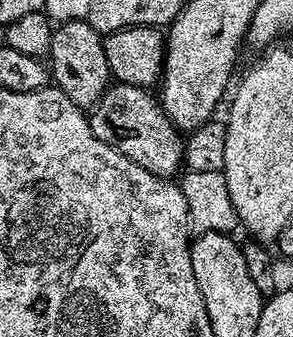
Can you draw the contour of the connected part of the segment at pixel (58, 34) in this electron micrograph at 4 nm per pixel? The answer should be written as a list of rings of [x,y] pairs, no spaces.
[[[75,19],[59,24],[52,32],[47,58],[50,60],[51,82],[59,87],[74,105],[82,109],[95,107],[110,86],[110,76],[106,65],[104,39],[88,23],[87,19]]]

